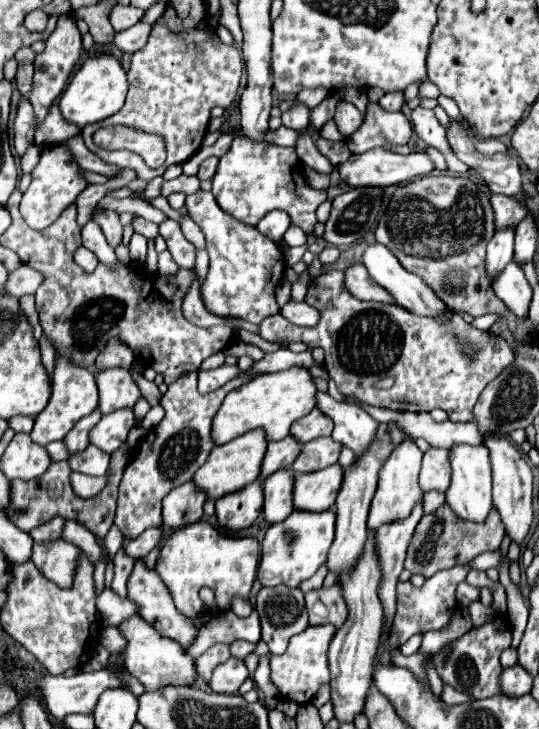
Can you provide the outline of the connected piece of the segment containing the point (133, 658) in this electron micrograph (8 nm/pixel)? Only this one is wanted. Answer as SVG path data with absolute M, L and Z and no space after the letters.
M130 616L118 626L120 634L126 638L126 648L122 650L122 658L126 664L126 670L142 682L146 690L156 690L160 686L188 686L196 678L194 660L186 654L184 648L176 646L170 638L162 638L148 622L144 622L140 616Z

